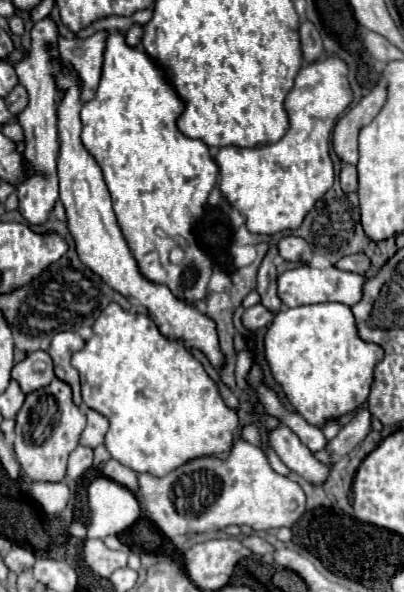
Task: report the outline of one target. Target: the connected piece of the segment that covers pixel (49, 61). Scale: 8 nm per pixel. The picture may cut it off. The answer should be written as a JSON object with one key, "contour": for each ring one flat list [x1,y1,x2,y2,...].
{"contour":[[46,16,34,24,30,36,32,36,32,48,28,56,16,64,16,74,20,78,20,84,28,90,28,96,30,96,26,110,18,114,18,122,26,136,24,158,26,158,26,166,30,166,30,178,18,186,18,200,20,200,18,210,28,220,28,224,38,226,50,218,52,208,58,200,58,176,56,176,56,158,58,158,58,148,60,148,58,128,56,128,56,122,58,122,56,76,60,70,58,66,60,62,58,26,52,20,52,16]]}

